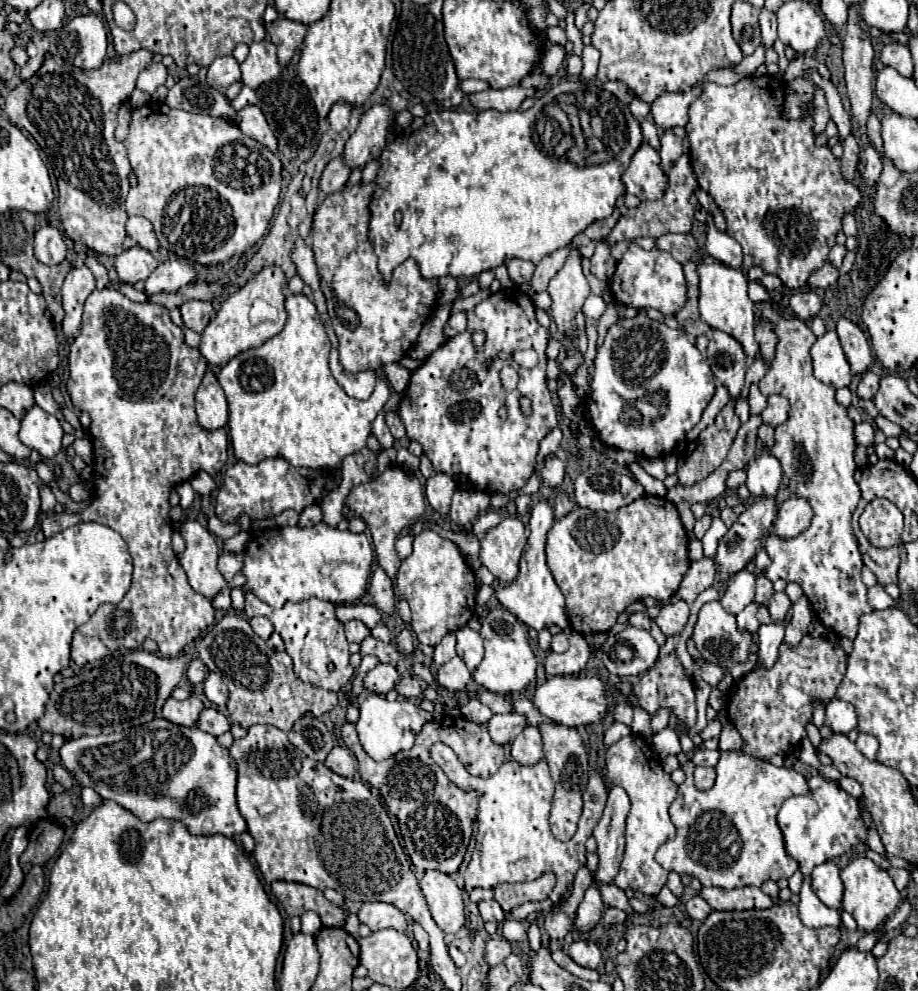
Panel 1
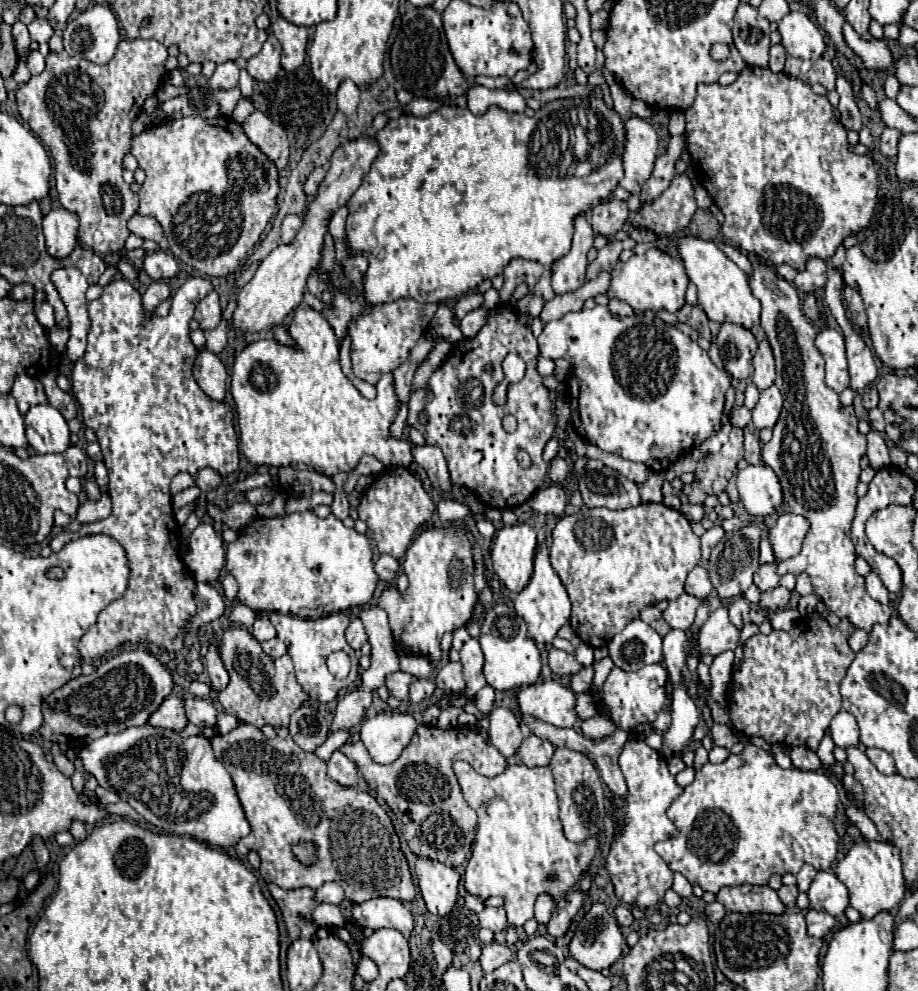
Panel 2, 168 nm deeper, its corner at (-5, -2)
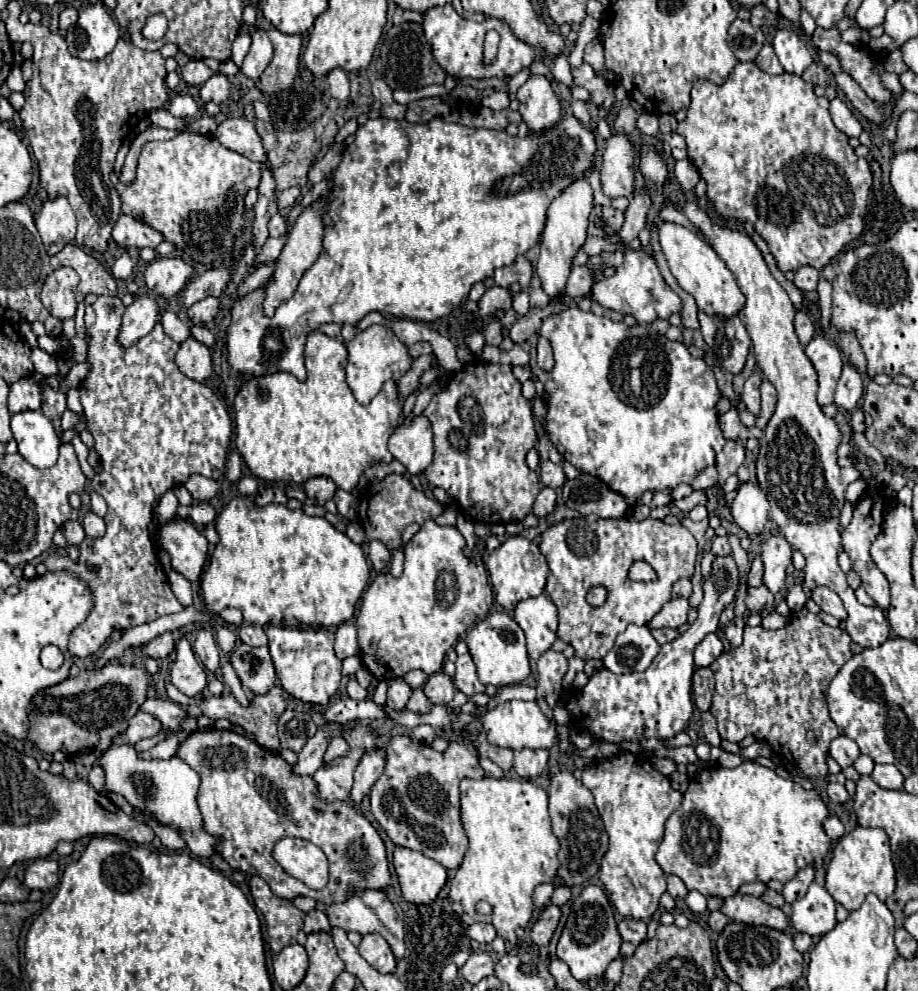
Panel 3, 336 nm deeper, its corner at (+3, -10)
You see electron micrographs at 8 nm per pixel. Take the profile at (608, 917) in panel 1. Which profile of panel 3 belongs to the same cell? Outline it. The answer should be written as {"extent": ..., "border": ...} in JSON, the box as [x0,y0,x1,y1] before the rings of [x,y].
{"extent":[619,918,647,946],"border":[[[625,918],[619,922],[619,934],[621,934],[623,942],[631,942],[631,944],[639,946],[647,938],[647,924],[643,920]]]}

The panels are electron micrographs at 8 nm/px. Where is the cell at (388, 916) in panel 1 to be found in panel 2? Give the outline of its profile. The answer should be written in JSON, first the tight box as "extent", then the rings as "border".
{"extent":[353,898,413,938],"border":[[[373,898],[363,904],[353,906],[353,920],[361,928],[395,928],[399,930],[405,938],[409,938],[413,930],[413,918],[411,910],[393,898]]]}

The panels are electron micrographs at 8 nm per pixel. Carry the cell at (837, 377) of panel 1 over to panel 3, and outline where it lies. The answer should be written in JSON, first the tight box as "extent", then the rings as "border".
{"extent":[805,336,843,406],"border":[[[817,336],[805,346],[805,354],[819,376],[819,392],[817,392],[819,406],[831,404],[843,366],[839,348],[833,346],[825,336]]]}

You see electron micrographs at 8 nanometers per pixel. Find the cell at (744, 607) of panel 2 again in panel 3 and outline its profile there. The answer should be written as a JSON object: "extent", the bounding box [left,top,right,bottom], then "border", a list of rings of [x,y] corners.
{"extent":[725,624,743,650],"border":[[[729,624],[729,626],[725,628],[725,638],[729,640],[729,644],[731,644],[731,650],[735,650],[737,646],[741,646],[743,630],[741,630],[739,626],[735,626],[735,624]]]}

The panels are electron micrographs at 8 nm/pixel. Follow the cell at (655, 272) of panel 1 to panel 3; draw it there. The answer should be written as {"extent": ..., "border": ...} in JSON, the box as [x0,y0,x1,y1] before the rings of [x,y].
{"extent":[591,248,683,324],"border":[[[631,248],[623,250],[623,264],[615,270],[615,274],[593,284],[591,298],[599,302],[603,308],[615,310],[623,316],[631,314],[637,322],[645,322],[645,324],[651,324],[657,318],[667,320],[671,314],[681,312],[683,308],[681,298],[663,280],[655,264],[655,258],[645,250],[631,250]]]}

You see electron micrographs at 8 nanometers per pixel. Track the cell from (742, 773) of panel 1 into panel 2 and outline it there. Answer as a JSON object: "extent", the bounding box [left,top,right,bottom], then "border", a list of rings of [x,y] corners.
{"extent":[655,744,839,894],"border":[[[747,744],[741,754],[731,754],[723,764],[707,762],[695,770],[695,782],[689,784],[667,810],[679,836],[655,844],[655,850],[673,872],[681,872],[691,884],[699,884],[713,894],[723,886],[765,886],[773,874],[797,874],[803,864],[829,870],[839,840],[833,824],[837,802],[837,788],[825,772],[805,772],[799,768],[783,770],[763,748]]]}

